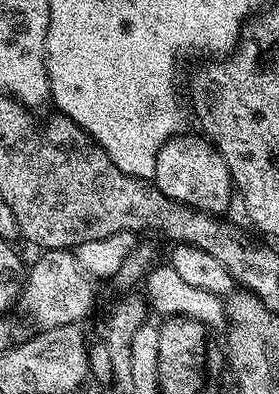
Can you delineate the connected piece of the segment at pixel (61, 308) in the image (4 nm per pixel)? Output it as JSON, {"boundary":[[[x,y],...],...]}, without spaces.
{"boundary":[[[49,248],[41,254],[25,275],[21,301],[24,304],[26,301],[28,311],[36,313],[37,325],[41,329],[79,323],[94,306],[95,281],[87,274],[71,249]]]}

